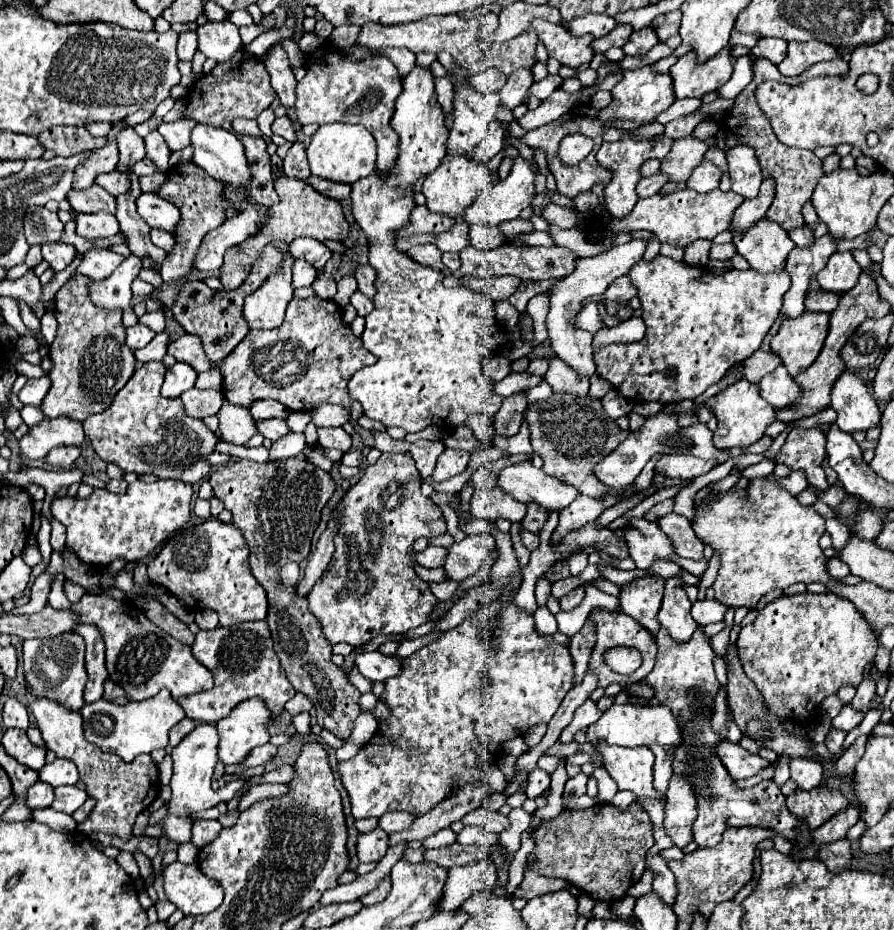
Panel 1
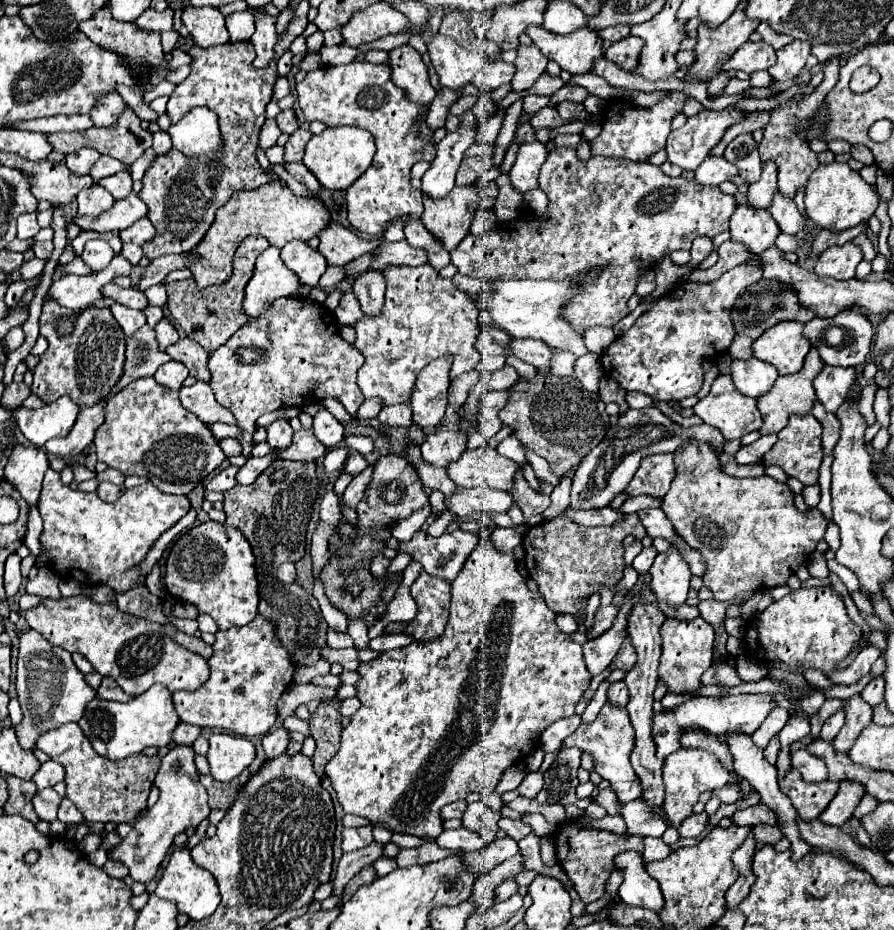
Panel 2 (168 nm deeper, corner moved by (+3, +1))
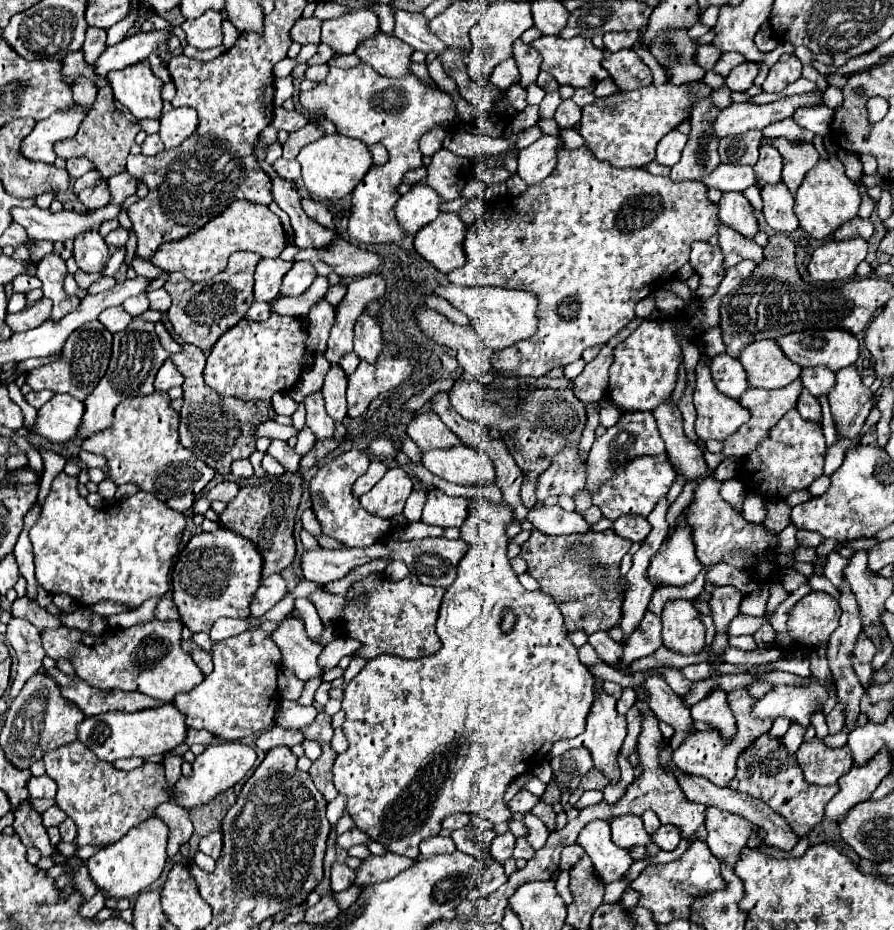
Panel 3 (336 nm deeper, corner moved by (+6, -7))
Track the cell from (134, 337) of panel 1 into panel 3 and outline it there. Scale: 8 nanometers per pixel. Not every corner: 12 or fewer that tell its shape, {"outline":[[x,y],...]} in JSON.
{"outline":[[122,306],[106,308],[98,316],[112,334],[132,322]]}

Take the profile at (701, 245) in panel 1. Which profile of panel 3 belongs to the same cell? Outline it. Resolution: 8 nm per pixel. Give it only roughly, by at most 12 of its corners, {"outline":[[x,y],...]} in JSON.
{"outline":[[694,242],[690,264],[700,274],[698,298],[712,296],[724,276],[720,248]]}

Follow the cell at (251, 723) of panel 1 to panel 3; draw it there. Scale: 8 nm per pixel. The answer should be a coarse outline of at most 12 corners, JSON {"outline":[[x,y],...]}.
{"outline":[[240,742],[210,744],[180,778],[182,808],[232,788],[256,762]]}

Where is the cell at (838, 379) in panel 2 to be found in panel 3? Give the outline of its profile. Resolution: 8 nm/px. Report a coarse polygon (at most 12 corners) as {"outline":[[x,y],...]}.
{"outline":[[804,368],[802,384],[812,396],[828,396],[836,374]]}

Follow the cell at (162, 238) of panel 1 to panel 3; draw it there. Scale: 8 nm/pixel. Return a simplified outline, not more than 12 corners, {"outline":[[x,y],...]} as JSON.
{"outline":[[118,226],[106,236],[106,244],[124,248],[130,230]]}

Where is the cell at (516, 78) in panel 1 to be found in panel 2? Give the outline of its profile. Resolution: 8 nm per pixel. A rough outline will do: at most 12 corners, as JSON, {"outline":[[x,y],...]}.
{"outline":[[519,46],[511,80],[513,92],[529,90],[545,72],[541,50]]}

